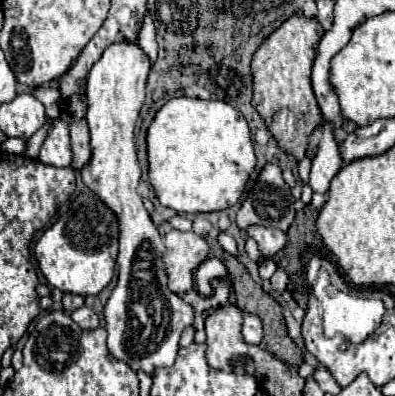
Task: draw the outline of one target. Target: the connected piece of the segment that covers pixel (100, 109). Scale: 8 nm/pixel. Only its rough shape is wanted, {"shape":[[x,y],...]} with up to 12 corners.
{"shape":[[110,45],[86,79],[82,181],[120,221],[108,349],[170,367],[192,307],[166,287],[134,127],[150,63]]}

